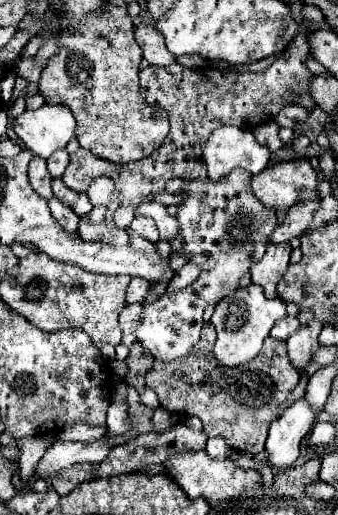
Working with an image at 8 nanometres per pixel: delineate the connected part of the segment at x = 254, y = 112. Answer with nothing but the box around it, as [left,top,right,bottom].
[62,35,314,205]

